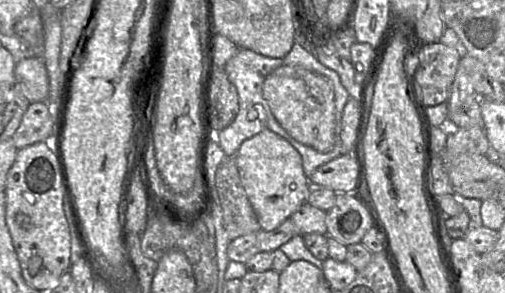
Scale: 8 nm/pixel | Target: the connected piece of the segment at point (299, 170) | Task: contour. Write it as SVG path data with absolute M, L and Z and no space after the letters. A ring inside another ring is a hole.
M263 129L240 145L235 161L242 186L261 230L276 229L306 202L309 180L304 174L301 156L280 135Z

